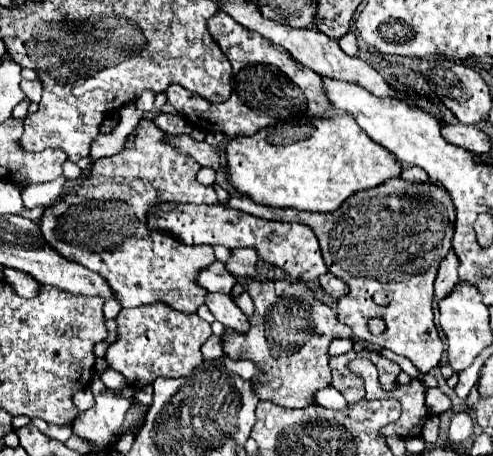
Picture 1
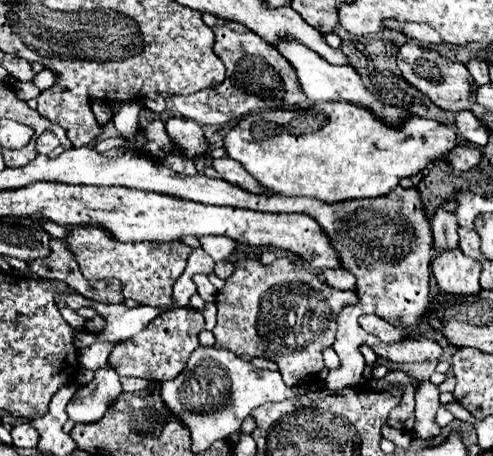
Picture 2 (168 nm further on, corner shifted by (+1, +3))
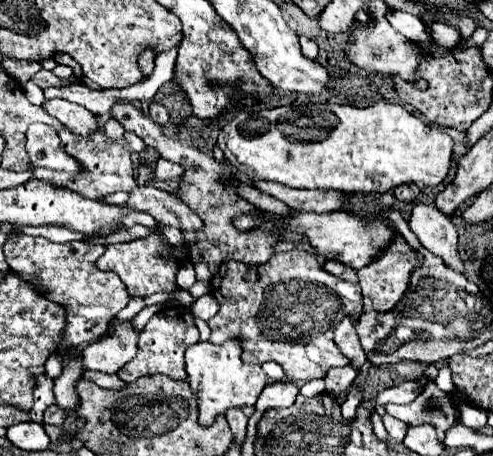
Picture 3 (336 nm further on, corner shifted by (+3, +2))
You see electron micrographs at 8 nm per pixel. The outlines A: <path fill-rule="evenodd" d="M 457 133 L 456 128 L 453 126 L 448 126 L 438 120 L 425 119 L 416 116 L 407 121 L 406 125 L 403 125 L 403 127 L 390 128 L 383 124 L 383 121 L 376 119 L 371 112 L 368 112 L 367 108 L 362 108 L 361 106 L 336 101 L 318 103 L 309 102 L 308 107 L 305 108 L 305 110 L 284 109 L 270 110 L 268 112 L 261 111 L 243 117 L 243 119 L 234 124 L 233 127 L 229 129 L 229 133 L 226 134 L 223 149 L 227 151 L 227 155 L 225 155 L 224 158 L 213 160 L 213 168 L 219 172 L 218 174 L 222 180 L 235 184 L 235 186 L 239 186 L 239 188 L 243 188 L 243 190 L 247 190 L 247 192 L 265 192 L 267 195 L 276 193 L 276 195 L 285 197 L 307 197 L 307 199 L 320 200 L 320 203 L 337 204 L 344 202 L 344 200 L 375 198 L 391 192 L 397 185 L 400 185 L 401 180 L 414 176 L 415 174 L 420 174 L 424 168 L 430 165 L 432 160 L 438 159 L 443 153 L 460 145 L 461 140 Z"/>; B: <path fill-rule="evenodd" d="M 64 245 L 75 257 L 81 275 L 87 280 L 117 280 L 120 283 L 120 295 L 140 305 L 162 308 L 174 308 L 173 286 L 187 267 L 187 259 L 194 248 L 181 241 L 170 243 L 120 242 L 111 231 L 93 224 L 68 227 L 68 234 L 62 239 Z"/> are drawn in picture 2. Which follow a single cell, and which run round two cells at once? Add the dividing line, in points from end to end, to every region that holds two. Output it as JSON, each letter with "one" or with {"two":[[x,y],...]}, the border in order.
{"A":{"two":[[227,155],[235,159],[265,190],[271,193]]},"B":"one"}

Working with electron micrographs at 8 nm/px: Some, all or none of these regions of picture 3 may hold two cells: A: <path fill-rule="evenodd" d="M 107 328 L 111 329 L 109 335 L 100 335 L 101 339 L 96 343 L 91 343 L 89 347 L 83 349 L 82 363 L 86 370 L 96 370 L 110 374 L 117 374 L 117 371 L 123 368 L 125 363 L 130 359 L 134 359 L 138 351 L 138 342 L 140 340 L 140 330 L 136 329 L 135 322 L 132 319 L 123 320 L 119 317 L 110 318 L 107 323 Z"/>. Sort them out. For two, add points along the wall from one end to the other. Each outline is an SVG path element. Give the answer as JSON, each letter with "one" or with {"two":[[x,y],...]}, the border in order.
{"A":"one"}

